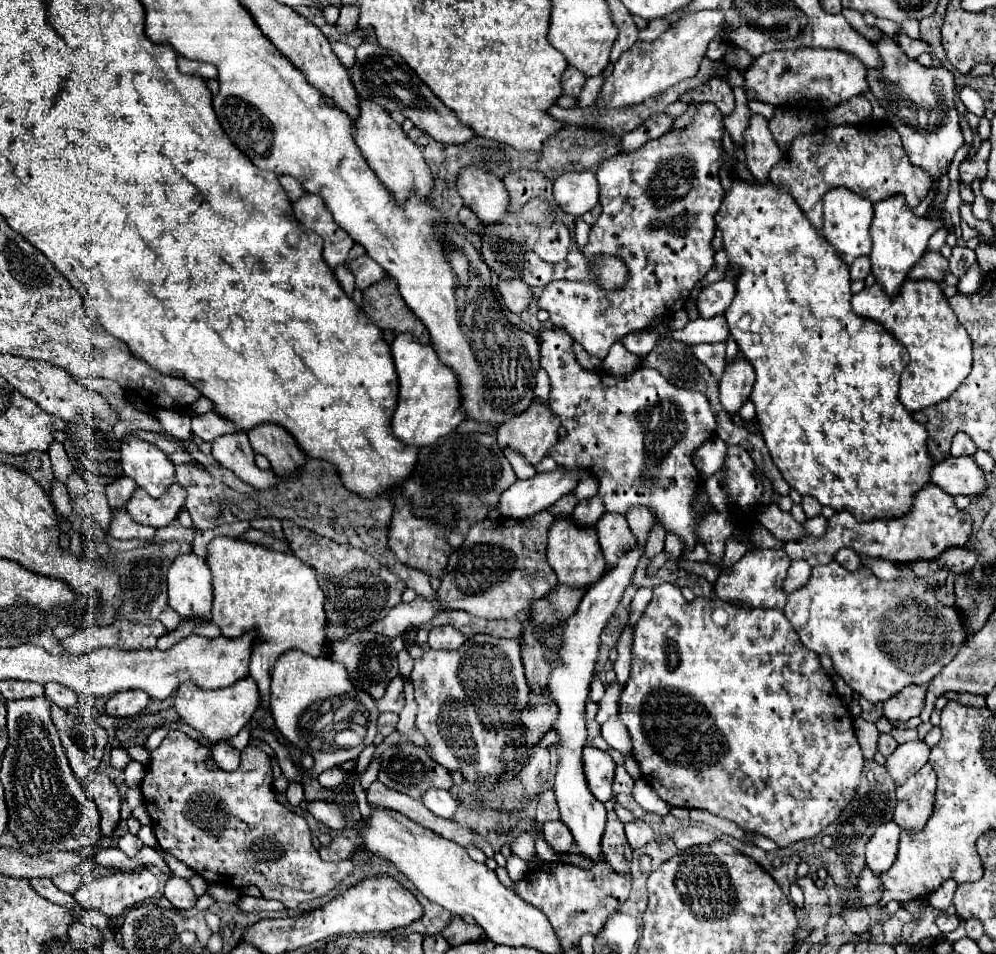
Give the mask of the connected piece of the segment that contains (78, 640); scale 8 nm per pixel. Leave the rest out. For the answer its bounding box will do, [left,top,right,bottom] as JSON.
[61,620,167,654]

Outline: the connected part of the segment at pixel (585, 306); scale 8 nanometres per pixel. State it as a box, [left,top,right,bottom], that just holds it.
[537,102,725,358]

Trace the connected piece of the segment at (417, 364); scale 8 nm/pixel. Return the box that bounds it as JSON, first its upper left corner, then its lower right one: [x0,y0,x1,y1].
[391,334,465,446]

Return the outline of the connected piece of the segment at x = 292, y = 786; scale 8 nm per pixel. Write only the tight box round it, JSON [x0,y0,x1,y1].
[285,782,303,806]

